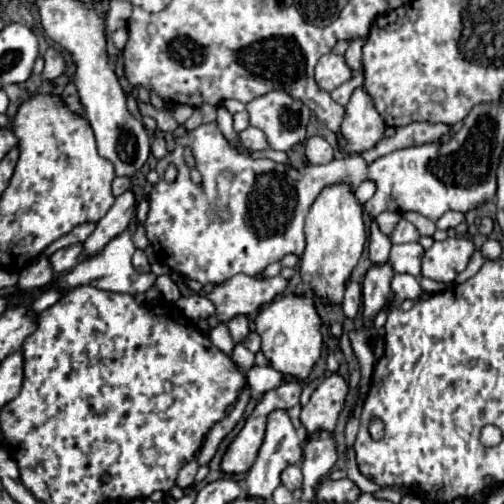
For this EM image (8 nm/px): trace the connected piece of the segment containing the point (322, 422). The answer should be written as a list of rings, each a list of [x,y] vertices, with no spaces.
[[[340,374],[326,376],[318,384],[310,402],[302,406],[302,414],[300,414],[302,426],[308,432],[318,430],[318,428],[334,432],[338,414],[346,400],[346,394],[348,394],[348,384],[344,382]]]

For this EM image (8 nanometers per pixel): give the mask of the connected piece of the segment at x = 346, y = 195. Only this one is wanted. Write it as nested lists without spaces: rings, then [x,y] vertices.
[[[346,182],[326,186],[306,216],[306,250],[300,260],[300,276],[312,290],[332,304],[340,304],[344,296],[344,282],[358,264],[364,244],[366,226],[362,218],[362,204]]]

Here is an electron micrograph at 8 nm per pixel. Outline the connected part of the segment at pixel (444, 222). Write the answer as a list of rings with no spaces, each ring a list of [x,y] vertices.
[[[446,212],[438,222],[436,226],[440,230],[448,230],[448,228],[458,228],[462,222],[466,222],[466,216],[462,212]]]

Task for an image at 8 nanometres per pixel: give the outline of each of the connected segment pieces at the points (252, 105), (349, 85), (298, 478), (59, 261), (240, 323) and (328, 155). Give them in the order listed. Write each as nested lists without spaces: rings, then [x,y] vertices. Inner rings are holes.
[[[284,90],[268,92],[268,94],[260,96],[260,98],[254,98],[248,104],[242,104],[240,108],[250,114],[250,124],[256,126],[256,128],[260,128],[266,134],[268,144],[274,150],[290,152],[296,144],[300,144],[300,142],[306,140],[306,128],[308,128],[312,112],[308,110],[308,106],[304,106],[304,102],[292,98],[290,94],[284,94]]]
[[[360,66],[360,70],[358,70],[358,74],[352,78],[352,80],[348,80],[346,84],[342,84],[342,86],[338,86],[336,90],[332,90],[330,92],[330,96],[332,96],[332,100],[334,102],[338,102],[338,104],[346,104],[348,100],[350,100],[350,94],[354,92],[354,88],[358,88],[358,86],[362,86],[362,82],[364,82],[364,68]]]
[[[292,464],[284,470],[282,474],[282,486],[286,486],[290,492],[294,492],[296,488],[302,486],[302,470],[298,464]]]
[[[72,244],[68,248],[62,248],[50,256],[50,266],[54,272],[72,270],[72,266],[78,264],[78,258],[82,254],[82,244]]]
[[[236,316],[236,318],[230,318],[228,322],[228,328],[230,328],[230,334],[232,334],[232,340],[238,344],[244,340],[244,336],[250,332],[250,326],[248,326],[248,318],[246,316]]]
[[[312,136],[306,140],[306,156],[310,164],[328,164],[334,158],[334,150],[324,138]]]

